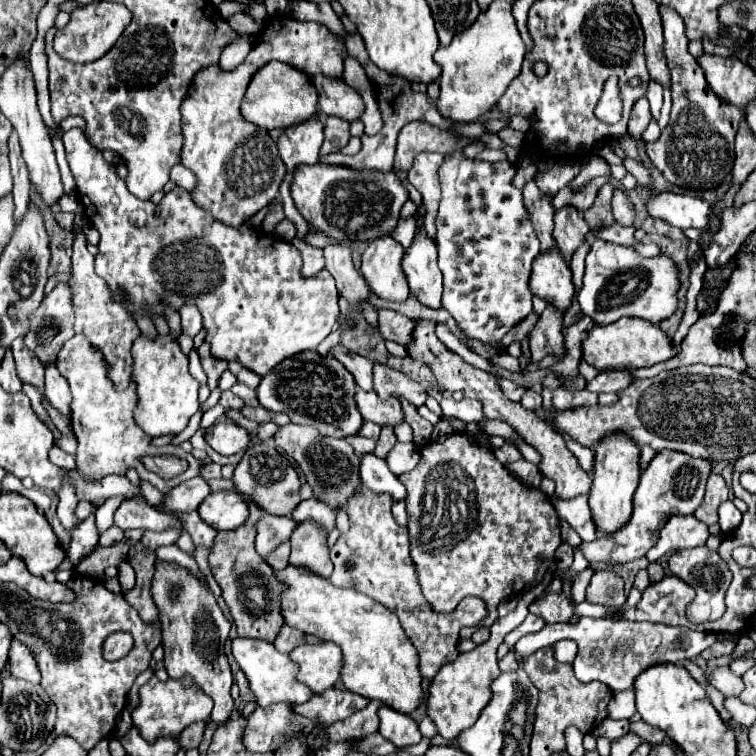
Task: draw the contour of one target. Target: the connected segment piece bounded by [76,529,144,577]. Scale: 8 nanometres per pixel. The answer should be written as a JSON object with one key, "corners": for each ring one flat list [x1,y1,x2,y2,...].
{"corners":[[143,529,125,531,124,539,110,547,98,547,76,569,79,575,95,577,104,575,104,570,109,566,119,568,120,562,127,555,132,544,139,542,143,536]]}

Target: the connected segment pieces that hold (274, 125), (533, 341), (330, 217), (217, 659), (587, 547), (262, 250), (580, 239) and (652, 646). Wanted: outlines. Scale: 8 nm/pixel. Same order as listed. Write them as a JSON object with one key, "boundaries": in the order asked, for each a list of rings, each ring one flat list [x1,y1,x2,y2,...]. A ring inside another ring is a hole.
{"boundaries":[[[280,61,266,63,260,73,252,75,250,85,246,89,244,101,242,101,242,115,248,119,248,123,254,123,264,129,280,129,294,123,302,123,318,113,316,109,316,89,310,77,290,65,284,65]],[[548,305,540,315,536,327,530,335,530,353,532,363,538,365,546,355,562,355,564,341,562,341,562,313]],[[326,163,296,167,290,193,302,217,338,241,372,241,392,233,402,205,410,199,408,189,392,171,356,171]],[[166,561,156,563,152,595,154,595,156,605,160,607,162,645,166,653,164,665,166,665,170,679,182,679,184,675,192,675,192,681,200,687,200,691,204,691,214,701,210,723,216,723,216,725,228,723,232,709,234,709,234,699,230,697,232,673,230,673,228,659,224,655,224,643,228,639,230,623,222,615,214,595,200,585,200,581,196,579,192,571,176,563,166,563],[168,583,182,585,182,593,176,603,168,599]],[[660,451,640,477,638,489,634,493,634,513,628,521,628,527,622,527,614,535,600,537,590,543,580,543,578,549,588,559,588,567,594,569,594,565,598,563,604,563,604,565,628,563,628,561,636,561,644,557,654,545,660,527,672,515,692,515,696,507,700,507,710,471,712,471,712,465,706,459,694,459,678,451]],[[70,129,70,131,64,131,62,135,62,143,64,143,64,149,66,149,66,159,68,159,68,165,72,169,72,175,74,175,74,181,76,181,76,195,80,199,80,203,84,205,84,213,88,217,88,221,98,229,100,233,100,243,98,243,98,255,96,255,96,275,104,277,104,281,108,283,108,289,110,289,110,295,112,299,116,299,118,303,124,305,124,309,128,311,128,315,132,315,132,319,136,321,138,315,142,317,148,317,150,321,154,321,156,317,162,317,166,319,166,305,170,305,172,309,180,309,180,305,196,305,198,311,202,313,202,319,204,319,204,329,206,329,206,337,204,341,210,345,210,353,214,359,220,359,220,361,240,361,242,367,246,367,248,371,264,377,268,375,268,371,272,371,278,363,282,363,284,359,300,353,300,351,308,351,308,349,316,349,326,337,328,333,332,331,334,323,338,321,340,317,340,309,338,309,338,289,336,289,336,281,332,279,330,271,328,269,322,269,318,275,312,275,312,277,304,277,302,275,302,255,300,251,292,245,292,243,286,243,278,237,268,237,266,233,260,233,248,225,242,225,242,227,228,227,220,221,216,221,208,211,200,209,194,205,194,201,190,199,190,193,184,191,182,187,174,187,170,193,164,195,164,199,154,205,152,201,140,201,136,199,132,193,126,191,126,183,122,179,118,179,116,175,116,169,114,165,110,165,102,153,90,145,90,141,84,137,84,133,80,129]],[[566,205,554,215,554,239,556,247,564,255,564,259,570,263,572,255,580,245,586,241,586,233,590,231,582,213,578,213,576,207]],[[582,617,578,625,556,623,546,625,538,633,524,635,514,651,518,657,528,657,540,647,552,645,558,639,574,639,578,643,578,655,574,659,574,673,576,679,582,683,600,681,608,685,614,693,634,689,636,677,654,665,678,665,684,659,698,657,706,647,710,647,716,639,714,633,700,633,688,627,668,627,656,623,640,623,640,621,626,621,626,619,592,619]]]}

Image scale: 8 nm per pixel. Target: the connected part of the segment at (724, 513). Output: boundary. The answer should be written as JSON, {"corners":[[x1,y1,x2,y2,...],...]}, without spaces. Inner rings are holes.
{"corners":[[732,501,722,503,720,509,718,509,718,515,720,515,720,521,718,521,718,523,720,523,720,527,722,527,724,533,736,529,736,527,740,525,740,519,742,519,740,511,736,509,736,505,734,505]]}

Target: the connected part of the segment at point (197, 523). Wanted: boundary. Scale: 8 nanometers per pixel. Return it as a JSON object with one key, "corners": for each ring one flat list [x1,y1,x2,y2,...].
{"corners":[[188,513,188,515,180,515,180,519,184,521,184,529,192,535,192,541,194,545,200,545,200,547,206,547,206,549,212,549,212,543,214,543,214,537,216,537,216,531,206,525,198,513]]}

